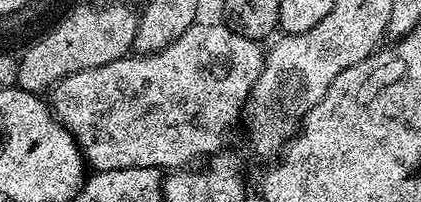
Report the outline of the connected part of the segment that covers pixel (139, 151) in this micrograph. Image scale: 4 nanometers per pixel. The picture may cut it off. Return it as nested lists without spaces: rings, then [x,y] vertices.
[[[196,21],[188,31],[181,33],[181,37],[177,37],[177,41],[173,41],[173,45],[169,45],[157,53],[152,55],[132,53],[117,61],[109,61],[109,65],[97,65],[97,69],[81,69],[81,73],[73,73],[51,88],[49,106],[54,111],[56,119],[63,124],[65,130],[70,131],[75,142],[78,143],[79,150],[82,151],[88,168],[95,171],[116,171],[117,169],[137,169],[138,167],[187,169],[198,164],[195,163],[198,159],[203,159],[202,161],[210,160],[211,156],[220,154],[226,148],[223,146],[227,143],[227,134],[234,129],[235,122],[238,119],[240,122],[247,105],[247,99],[251,96],[253,85],[261,73],[265,51],[264,48],[259,48],[262,46],[256,40],[246,39],[237,33],[233,33],[222,22],[203,22]]]

